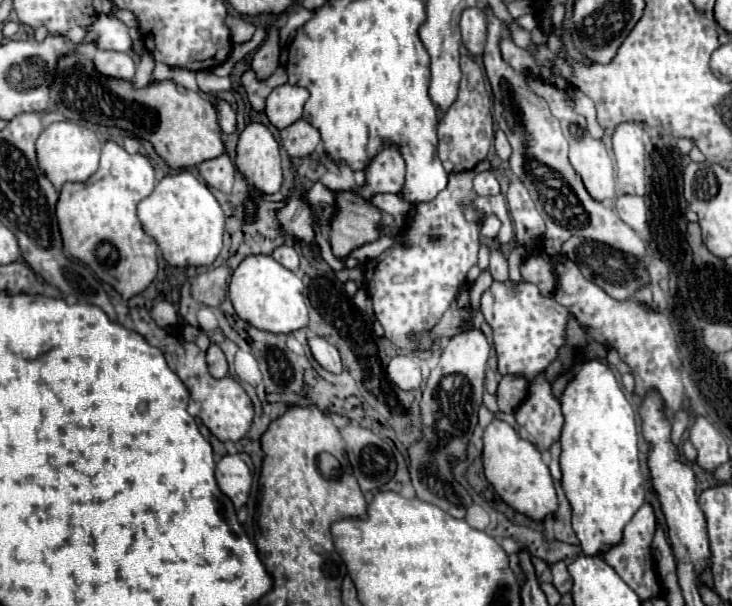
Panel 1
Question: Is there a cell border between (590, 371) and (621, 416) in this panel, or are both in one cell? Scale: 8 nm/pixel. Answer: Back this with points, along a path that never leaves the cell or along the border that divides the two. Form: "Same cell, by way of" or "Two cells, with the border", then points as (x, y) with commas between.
Same cell, by way of (615, 398)

